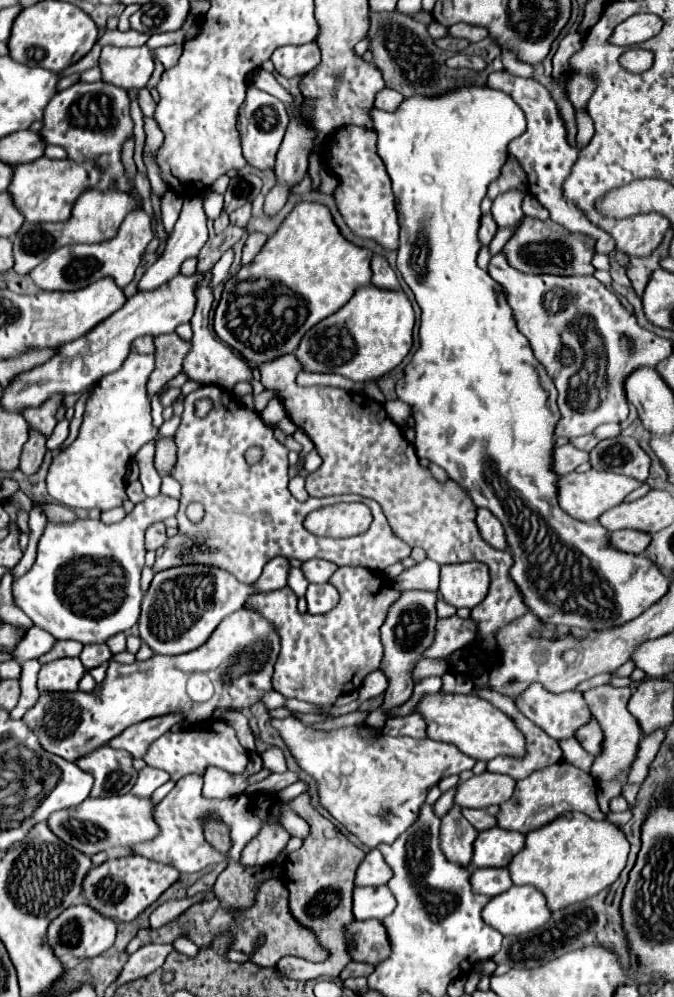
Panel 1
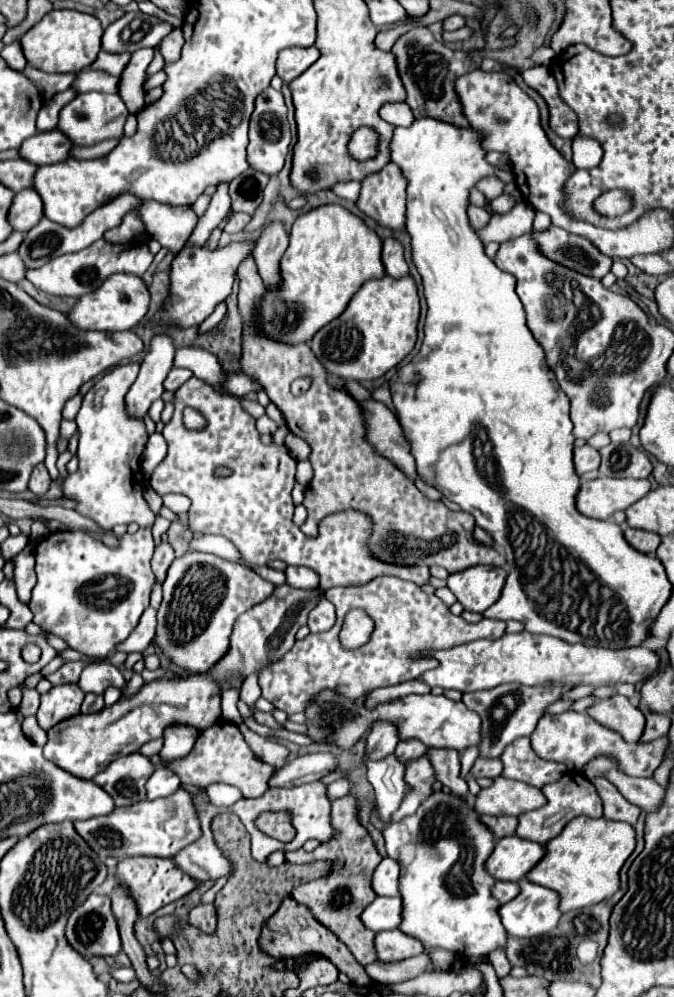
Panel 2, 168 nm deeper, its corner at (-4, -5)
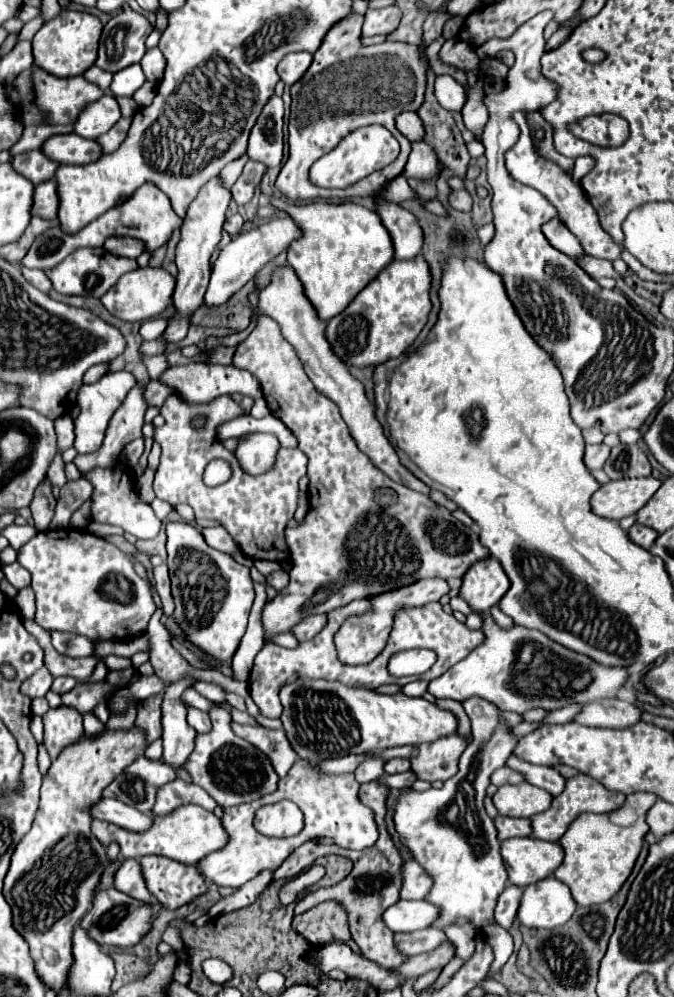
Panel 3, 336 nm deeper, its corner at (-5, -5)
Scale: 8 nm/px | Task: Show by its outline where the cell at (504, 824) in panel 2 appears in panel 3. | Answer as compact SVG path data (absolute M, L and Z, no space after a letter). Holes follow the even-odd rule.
M498 815L494 819L494 825L498 829L500 841L510 839L510 837L528 837L532 835L532 821L530 819L508 819Z

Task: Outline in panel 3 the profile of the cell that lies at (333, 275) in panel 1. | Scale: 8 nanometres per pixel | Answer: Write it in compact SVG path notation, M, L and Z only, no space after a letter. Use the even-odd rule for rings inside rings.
M273 198L271 204L279 210L286 211L290 217L296 219L296 223L302 227L304 237L296 239L288 249L288 263L294 267L298 279L304 285L306 297L316 307L320 319L332 319L338 313L342 313L348 303L394 259L394 245L392 237L382 225L382 219L378 213L356 205L356 203L308 203L303 205L288 205L280 198Z

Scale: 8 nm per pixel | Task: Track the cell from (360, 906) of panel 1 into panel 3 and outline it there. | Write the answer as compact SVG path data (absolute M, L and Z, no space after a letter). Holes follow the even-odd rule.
M398 901L384 913L384 923L392 931L418 931L418 929L428 929L432 921L440 917L440 909L428 901Z

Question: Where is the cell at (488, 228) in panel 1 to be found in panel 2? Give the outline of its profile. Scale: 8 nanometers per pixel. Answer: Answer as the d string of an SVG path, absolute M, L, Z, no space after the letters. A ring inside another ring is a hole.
M471 205L471 209L469 209L469 219L471 219L471 225L473 225L475 229L483 229L483 227L491 221L491 213L489 213L487 209L483 209L483 207Z

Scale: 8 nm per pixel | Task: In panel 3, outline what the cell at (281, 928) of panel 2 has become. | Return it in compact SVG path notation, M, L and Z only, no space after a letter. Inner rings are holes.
M326 901L310 911L296 915L292 927L312 945L326 945L332 939L350 939L346 909L336 901Z

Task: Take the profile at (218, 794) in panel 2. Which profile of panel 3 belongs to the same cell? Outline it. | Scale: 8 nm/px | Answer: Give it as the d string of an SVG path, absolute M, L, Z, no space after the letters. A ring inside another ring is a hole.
M176 779L176 781L160 787L156 805L154 805L154 815L168 815L176 807L182 807L188 803L200 805L208 811L216 809L216 801L204 789L200 789L198 785L192 785L192 783L184 783L182 779Z

